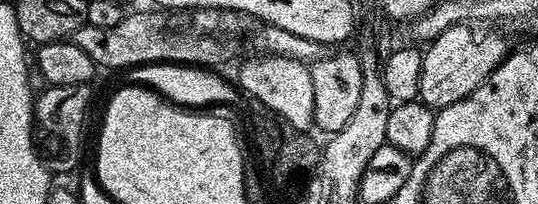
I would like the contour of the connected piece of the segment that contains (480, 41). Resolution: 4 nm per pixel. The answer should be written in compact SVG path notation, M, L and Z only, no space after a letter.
M461 24L446 28L446 32L431 39L427 43L428 50L423 51L419 101L433 112L439 112L442 108L470 96L470 92L474 92L474 88L483 84L490 76L490 72L494 72L494 68L498 68L498 64L502 64L502 60L507 58L510 53L510 45L508 46L507 40L496 30L499 29L481 28L476 24Z

